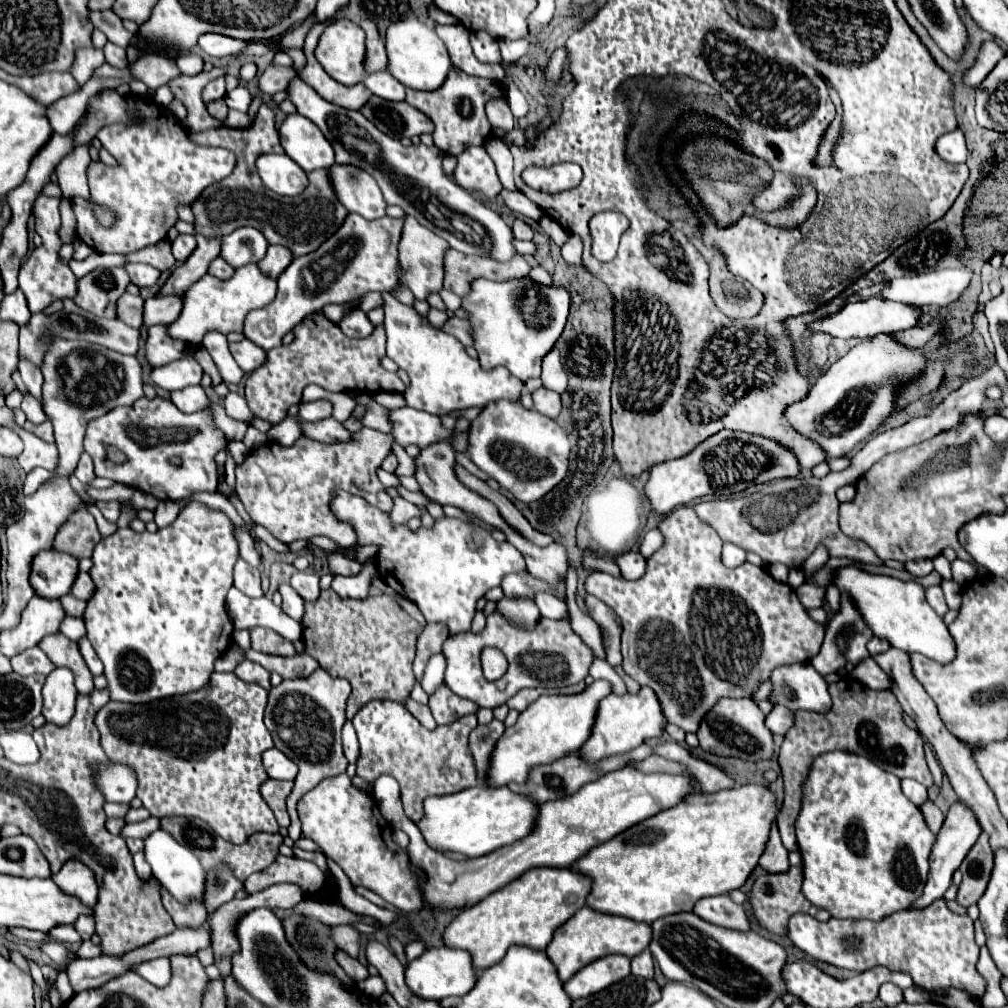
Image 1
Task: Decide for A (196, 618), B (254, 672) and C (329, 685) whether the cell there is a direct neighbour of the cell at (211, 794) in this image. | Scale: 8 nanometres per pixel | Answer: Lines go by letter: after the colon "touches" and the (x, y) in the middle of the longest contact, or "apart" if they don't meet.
A: touches (164, 697)
B: touches (249, 682)
C: touches (263, 719)

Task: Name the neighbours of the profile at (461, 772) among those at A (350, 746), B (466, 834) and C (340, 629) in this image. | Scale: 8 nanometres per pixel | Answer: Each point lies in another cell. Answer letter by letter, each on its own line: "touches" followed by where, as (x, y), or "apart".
A: touches (357, 740)
B: touches (442, 795)
C: touches (373, 700)

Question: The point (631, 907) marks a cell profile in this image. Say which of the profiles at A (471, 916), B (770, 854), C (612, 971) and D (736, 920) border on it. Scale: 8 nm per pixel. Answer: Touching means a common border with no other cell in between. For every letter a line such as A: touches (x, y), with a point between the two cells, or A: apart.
A: touches (586, 878)
B: touches (766, 841)
C: apart
D: touches (707, 896)

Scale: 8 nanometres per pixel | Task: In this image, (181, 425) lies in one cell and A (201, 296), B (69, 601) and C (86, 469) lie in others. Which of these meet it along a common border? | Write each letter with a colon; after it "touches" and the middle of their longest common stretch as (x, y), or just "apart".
A: apart
B: apart
C: touches (92, 462)

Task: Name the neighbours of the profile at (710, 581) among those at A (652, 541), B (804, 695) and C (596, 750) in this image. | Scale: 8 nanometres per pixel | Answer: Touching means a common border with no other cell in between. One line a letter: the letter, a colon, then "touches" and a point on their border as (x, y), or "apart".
A: touches (663, 542)
B: touches (787, 665)
C: touches (657, 700)

